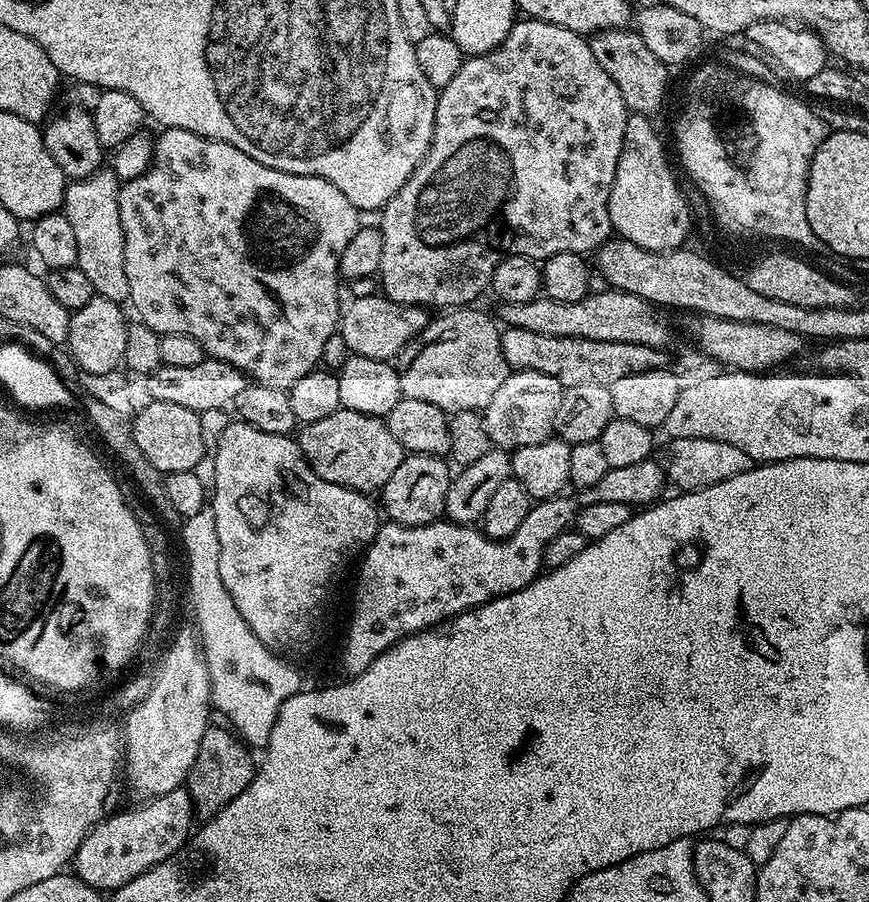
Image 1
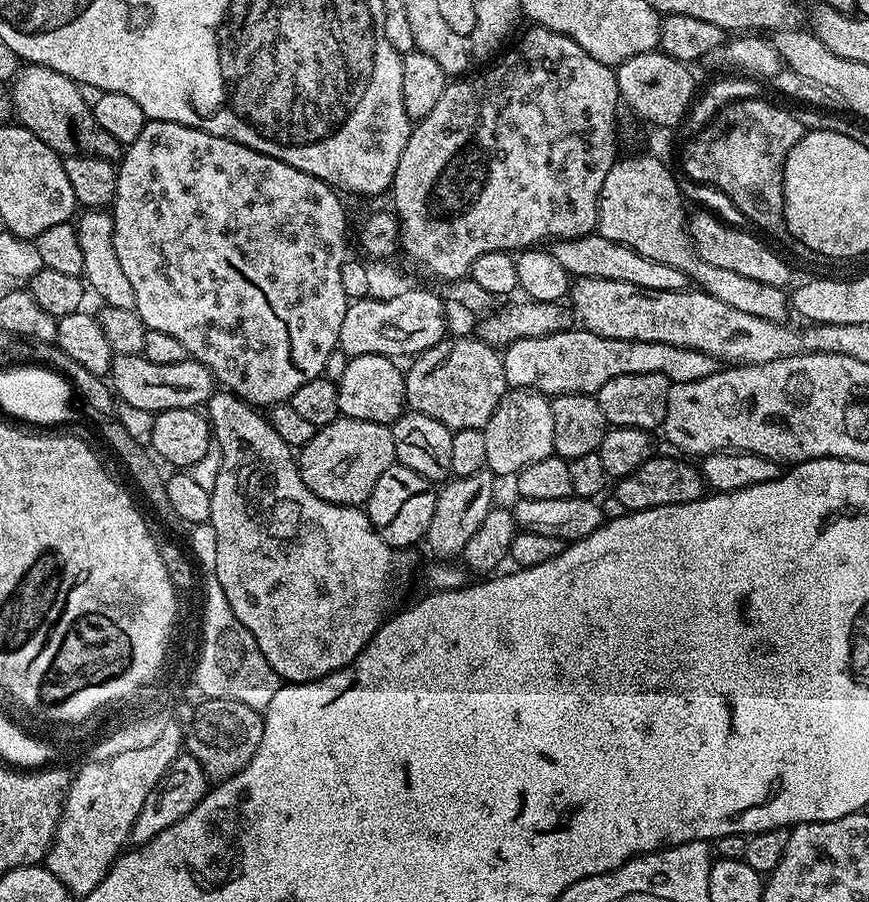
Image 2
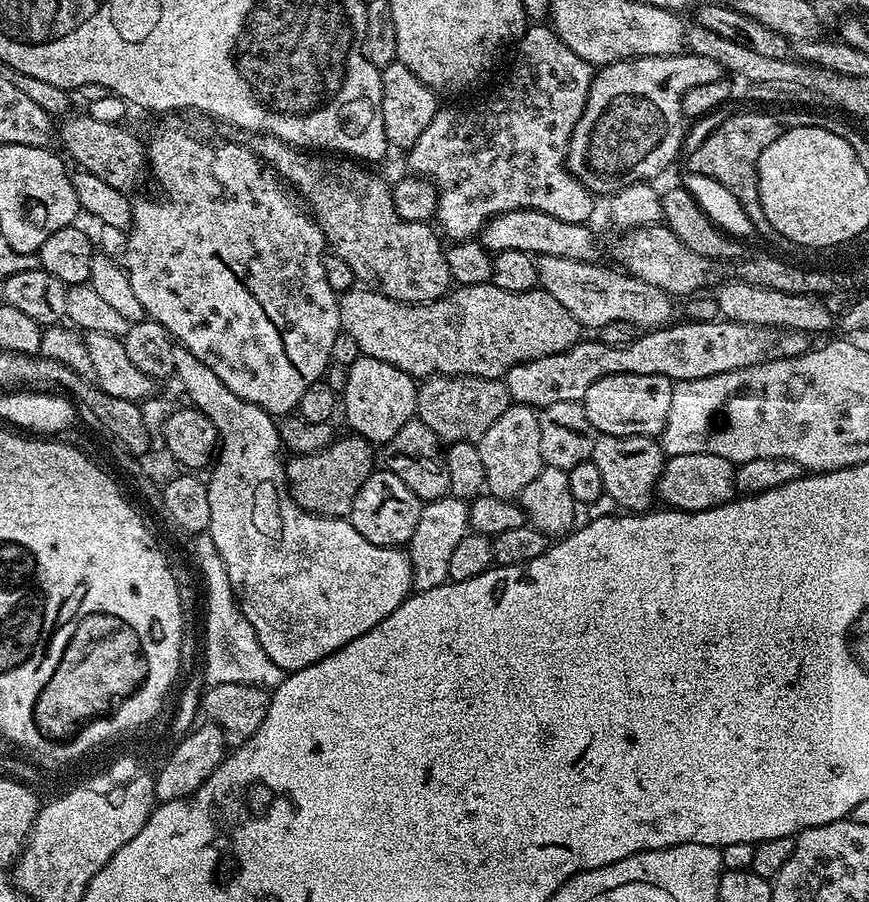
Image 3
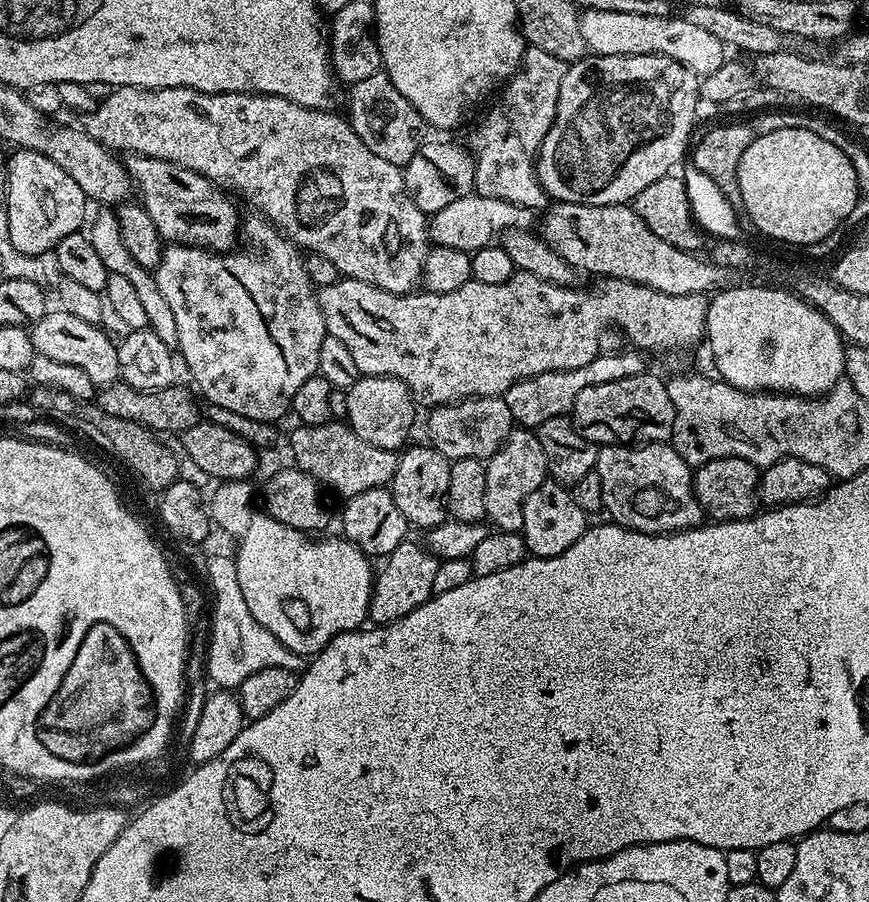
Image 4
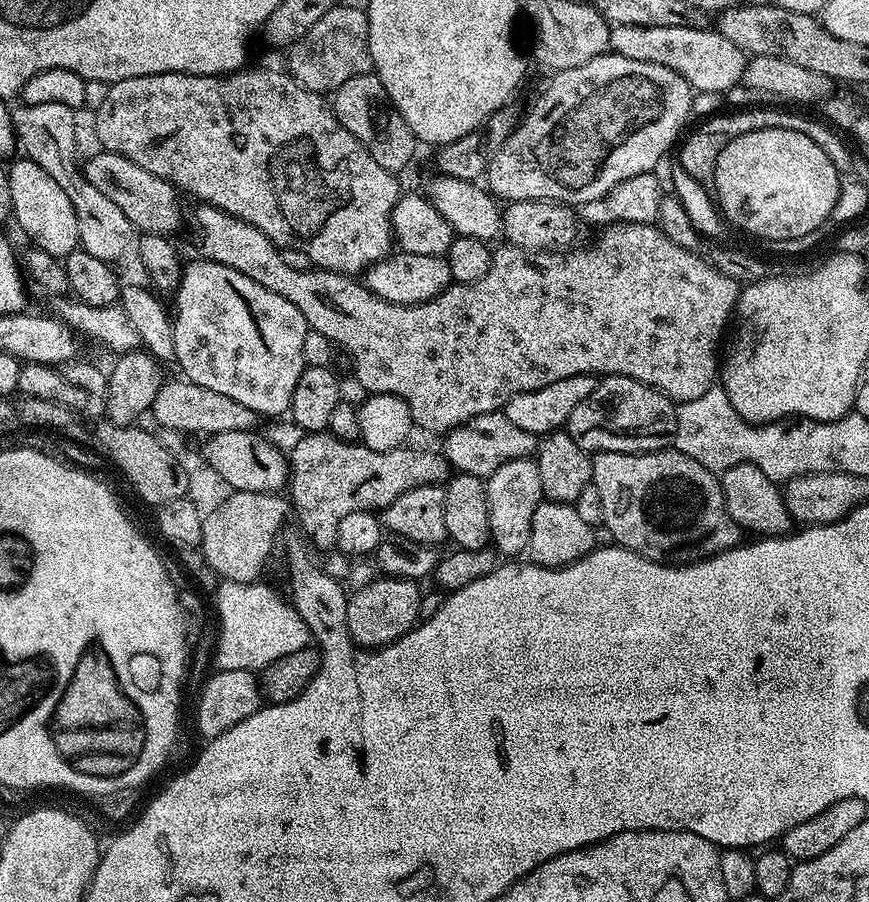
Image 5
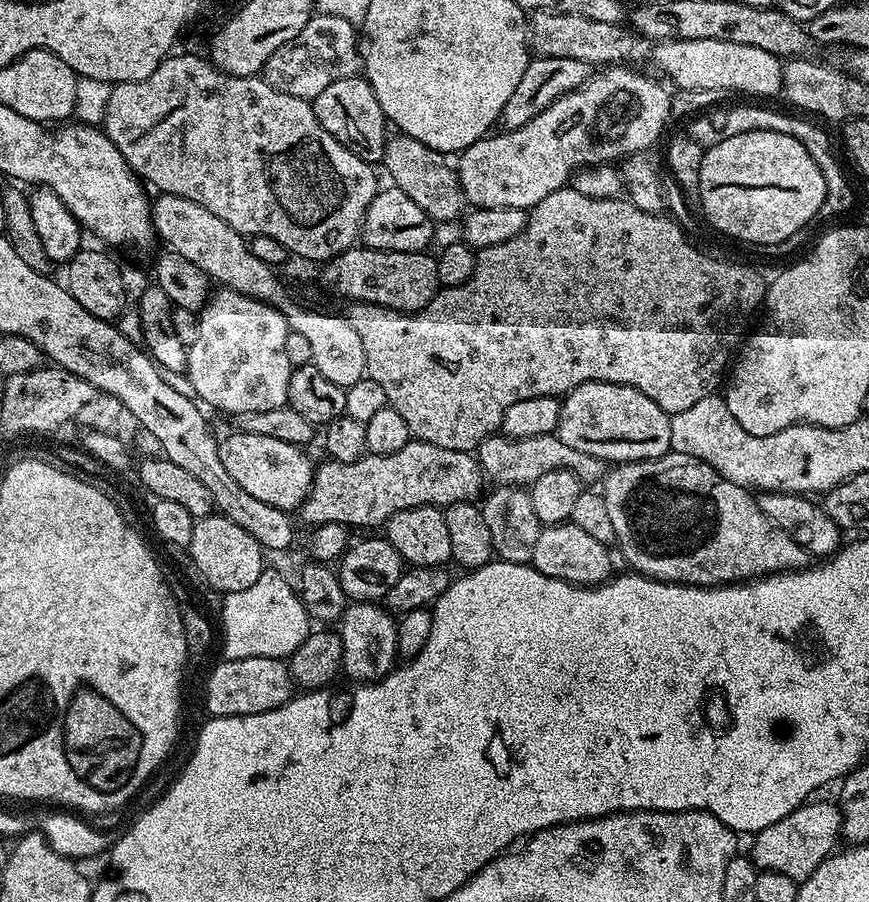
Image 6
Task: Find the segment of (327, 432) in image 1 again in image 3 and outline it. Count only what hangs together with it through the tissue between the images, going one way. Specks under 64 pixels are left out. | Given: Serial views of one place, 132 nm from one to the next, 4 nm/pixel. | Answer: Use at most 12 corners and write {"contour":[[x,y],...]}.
{"contour":[[355,434],[284,465],[294,502],[347,517],[378,464]]}

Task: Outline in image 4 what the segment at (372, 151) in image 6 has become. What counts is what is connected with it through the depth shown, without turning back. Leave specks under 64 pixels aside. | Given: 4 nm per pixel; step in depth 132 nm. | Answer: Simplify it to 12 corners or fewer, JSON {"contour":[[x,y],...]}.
{"contour":[[384,71],[351,85],[346,119],[391,164],[426,142],[422,114]]}

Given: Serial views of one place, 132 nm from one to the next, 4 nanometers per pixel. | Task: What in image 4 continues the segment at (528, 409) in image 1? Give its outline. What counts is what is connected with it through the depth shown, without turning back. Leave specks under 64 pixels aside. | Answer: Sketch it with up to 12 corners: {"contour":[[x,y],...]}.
{"contour":[[513,427],[486,461],[486,517],[520,532],[549,479],[535,431]]}

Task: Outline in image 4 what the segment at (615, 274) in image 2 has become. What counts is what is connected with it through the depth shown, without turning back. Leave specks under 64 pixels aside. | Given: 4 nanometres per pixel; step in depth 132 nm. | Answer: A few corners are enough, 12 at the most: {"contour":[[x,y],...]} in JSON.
{"contour":[[469,194],[431,213],[428,238],[471,254],[537,213]]}

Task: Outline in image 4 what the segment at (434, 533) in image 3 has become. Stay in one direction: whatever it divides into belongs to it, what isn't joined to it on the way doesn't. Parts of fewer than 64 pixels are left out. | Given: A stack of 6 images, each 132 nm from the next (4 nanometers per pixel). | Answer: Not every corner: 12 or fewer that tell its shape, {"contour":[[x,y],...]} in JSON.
{"contour":[[405,538],[377,571],[367,619],[389,624],[432,599],[440,560]]}

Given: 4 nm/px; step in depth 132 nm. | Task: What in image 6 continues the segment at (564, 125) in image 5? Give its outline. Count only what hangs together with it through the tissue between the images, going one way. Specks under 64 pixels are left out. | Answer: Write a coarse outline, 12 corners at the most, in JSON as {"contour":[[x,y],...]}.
{"contour":[[593,71],[459,153],[464,199],[531,210],[577,170],[647,153],[673,97]]}

